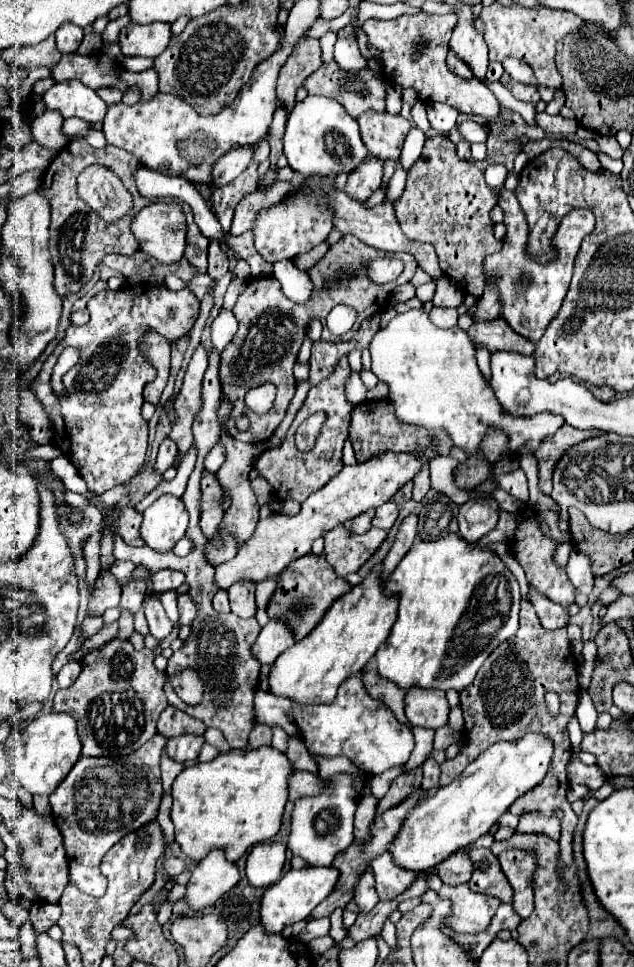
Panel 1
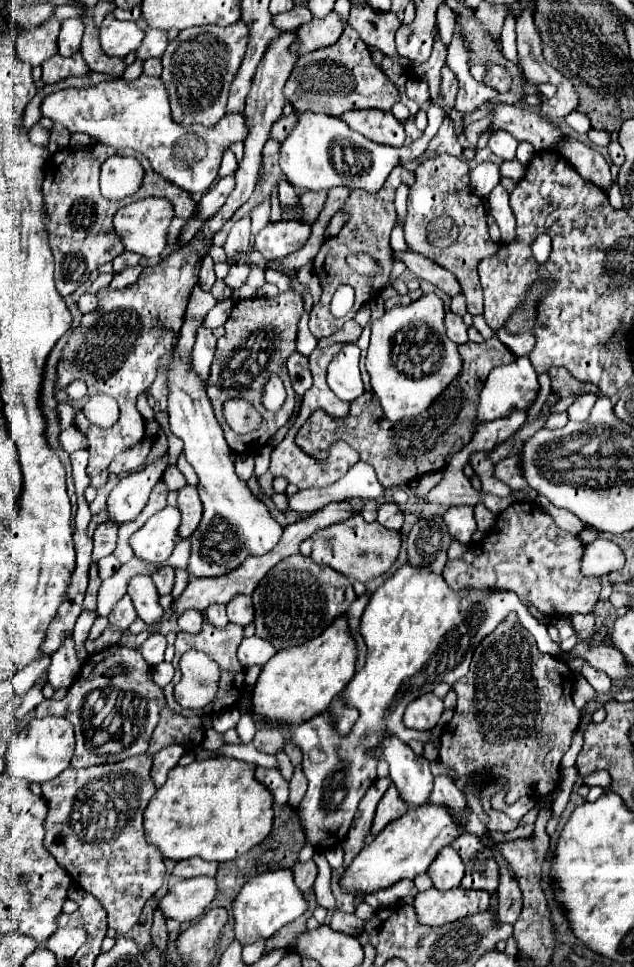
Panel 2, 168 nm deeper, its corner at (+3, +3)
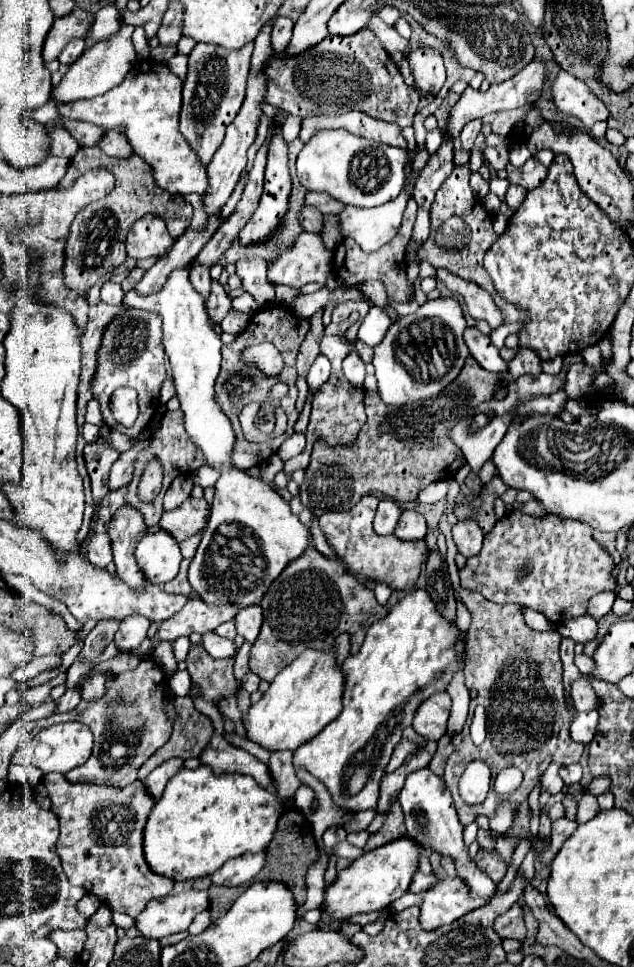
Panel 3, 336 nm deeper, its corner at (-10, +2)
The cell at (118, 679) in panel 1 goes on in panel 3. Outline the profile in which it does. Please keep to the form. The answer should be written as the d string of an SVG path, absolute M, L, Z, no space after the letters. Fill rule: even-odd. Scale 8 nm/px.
M141 658L135 670L115 674L107 680L103 698L81 700L79 706L71 712L53 714L49 718L39 720L39 726L79 720L85 726L89 726L95 736L93 754L83 766L67 772L65 774L67 780L111 784L111 786L127 786L133 780L137 780L137 770L141 768L141 764L169 740L173 730L173 724L165 712L165 694L167 694L167 676L163 674L163 670L151 658ZM133 734L137 734L137 740L129 740L133 738Z

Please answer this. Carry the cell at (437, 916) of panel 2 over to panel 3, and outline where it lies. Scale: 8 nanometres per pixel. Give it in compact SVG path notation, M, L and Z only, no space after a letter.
M445 878L425 892L419 920L423 930L435 930L459 920L483 904L487 904L483 898L471 896L463 878Z

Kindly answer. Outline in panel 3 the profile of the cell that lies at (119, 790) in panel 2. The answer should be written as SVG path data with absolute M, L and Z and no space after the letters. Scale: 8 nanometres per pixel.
M45 774L43 784L51 798L51 810L57 814L61 824L57 854L61 856L63 870L73 886L85 888L89 894L95 894L103 904L111 906L113 912L121 912L131 918L137 918L145 910L147 902L163 898L171 892L173 888L171 878L155 874L151 868L147 868L147 860L143 854L143 830L155 802L141 780L135 780L133 784L119 788L105 784L69 782L63 774Z

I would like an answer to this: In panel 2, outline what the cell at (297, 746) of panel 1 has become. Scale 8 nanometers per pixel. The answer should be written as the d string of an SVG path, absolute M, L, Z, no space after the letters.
M296 767L296 769L294 769L294 777L292 777L292 781L290 781L290 797L288 797L288 803L290 803L294 809L300 805L304 793L306 793L306 785L308 785L308 783L306 783L306 777L304 777L302 769Z

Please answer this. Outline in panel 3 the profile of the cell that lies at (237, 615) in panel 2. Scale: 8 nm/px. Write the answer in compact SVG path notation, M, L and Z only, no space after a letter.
M253 604L253 606L245 606L239 610L239 614L235 616L235 624L237 624L237 634L243 636L245 640L255 642L259 628L261 628L261 606Z

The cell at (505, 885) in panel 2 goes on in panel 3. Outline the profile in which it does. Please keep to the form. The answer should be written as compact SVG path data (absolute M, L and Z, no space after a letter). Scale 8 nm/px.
M517 902L513 904L505 914L495 918L495 932L501 938L515 938L523 940L525 938L525 920L523 920L523 906Z

